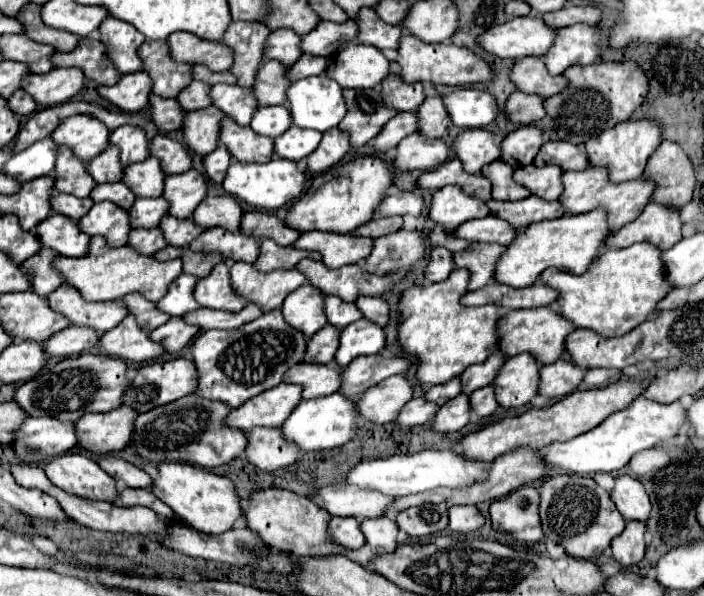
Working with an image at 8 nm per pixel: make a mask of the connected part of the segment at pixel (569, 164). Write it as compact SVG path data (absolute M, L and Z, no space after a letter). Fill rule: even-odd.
M548 141L540 147L533 163L537 167L560 165L564 171L582 171L588 167L588 157L568 141Z

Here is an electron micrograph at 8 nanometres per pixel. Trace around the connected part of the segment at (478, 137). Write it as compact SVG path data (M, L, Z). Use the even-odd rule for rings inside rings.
M464 129L454 139L452 149L468 173L480 173L484 165L500 159L500 143L486 129Z

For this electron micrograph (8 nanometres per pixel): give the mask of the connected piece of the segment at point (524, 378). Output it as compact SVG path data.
M528 353L508 357L504 367L500 367L492 387L496 391L496 401L502 407L522 407L538 391L540 367L536 359Z

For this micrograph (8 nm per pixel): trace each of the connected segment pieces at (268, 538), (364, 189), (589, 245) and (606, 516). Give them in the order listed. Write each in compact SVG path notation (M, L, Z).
M266 489L252 493L250 505L244 507L244 521L246 525L260 533L266 545L280 549L280 551L294 551L296 557L330 557L336 553L350 555L350 551L340 549L340 545L334 545L332 539L328 539L328 519L330 515L312 503L312 499L296 495L286 489Z
M356 157L354 161L340 165L324 175L314 177L312 185L308 187L308 191L304 191L304 195L288 209L286 217L284 217L284 225L294 227L300 233L306 231L328 231L328 233L350 233L356 231L362 223L368 223L376 211L376 207L380 205L380 201L386 195L386 189L392 185L392 173L388 171L388 163L378 159L378 157Z
M602 209L526 225L524 229L520 229L520 235L516 235L516 239L506 247L506 253L498 259L496 283L522 289L538 281L540 273L548 267L582 275L600 255L600 247L604 245L608 235L610 231L606 225L606 211Z
M554 475L540 487L540 519L546 539L564 545L566 553L578 559L596 559L612 539L624 531L624 517L616 511L612 497L606 489L596 485L592 477L582 475Z

